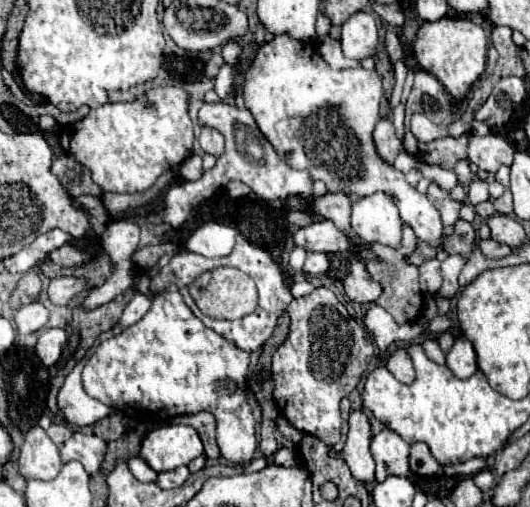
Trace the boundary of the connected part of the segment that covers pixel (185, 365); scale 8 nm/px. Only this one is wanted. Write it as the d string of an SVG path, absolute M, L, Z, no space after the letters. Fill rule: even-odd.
M171 287L153 299L151 309L141 321L123 329L119 335L101 341L97 351L87 361L81 377L83 377L83 389L87 391L89 397L113 409L117 407L119 411L123 411L133 419L139 419L141 409L157 417L211 411L217 419L217 443L221 455L233 463L247 463L253 459L258 446L256 421L245 397L247 367L249 367L249 353L239 349L235 343L227 341L213 329L205 327L185 305L177 289Z

